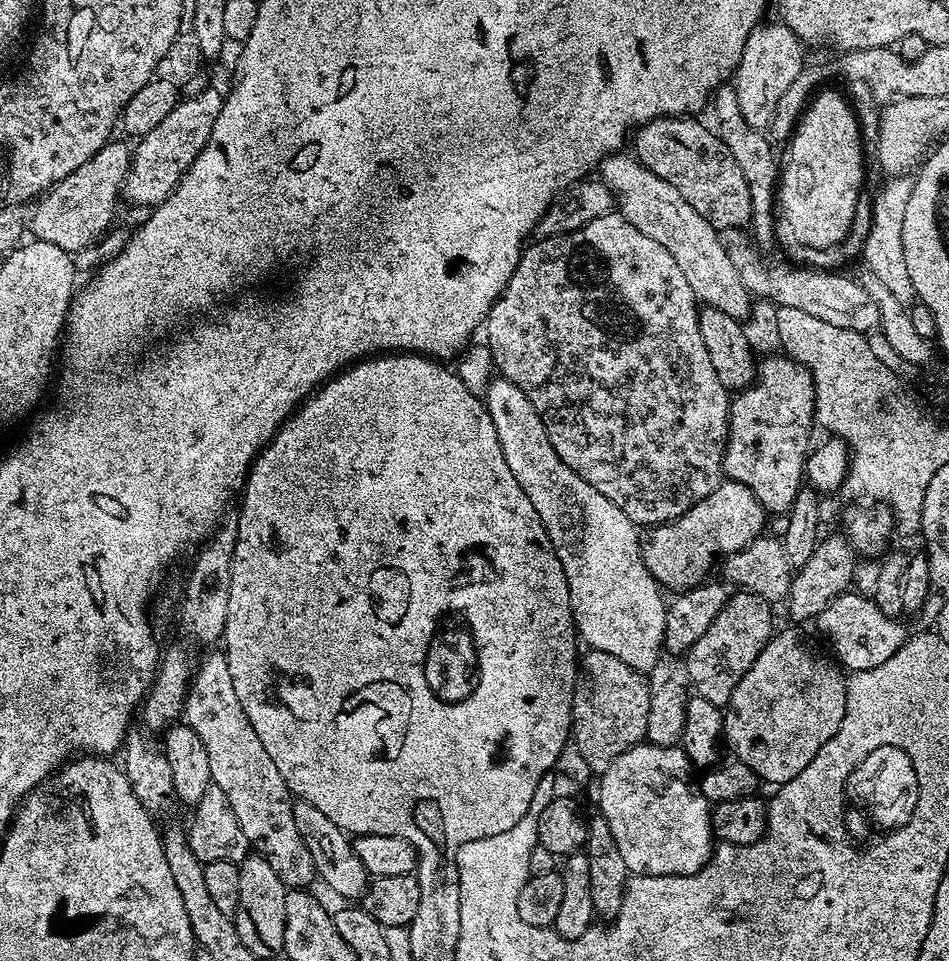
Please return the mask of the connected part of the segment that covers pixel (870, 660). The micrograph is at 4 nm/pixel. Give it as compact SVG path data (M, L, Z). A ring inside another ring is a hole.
M857 594L836 596L834 602L830 602L830 606L826 606L826 610L822 610L814 621L815 627L824 631L824 636L832 647L831 655L849 673L874 670L874 666L882 666L882 662L894 658L894 654L910 635L909 629L904 629L900 623L899 619L882 614L876 604L866 602Z

